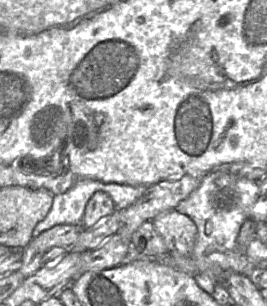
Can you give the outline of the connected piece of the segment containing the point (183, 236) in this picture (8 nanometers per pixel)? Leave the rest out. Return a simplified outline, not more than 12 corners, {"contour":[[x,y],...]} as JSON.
{"contour":[[174,208],[152,222],[169,255],[192,255],[197,228]]}

